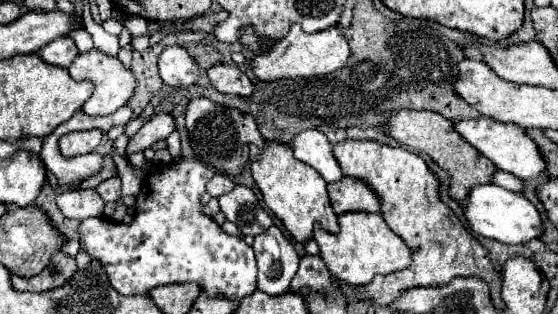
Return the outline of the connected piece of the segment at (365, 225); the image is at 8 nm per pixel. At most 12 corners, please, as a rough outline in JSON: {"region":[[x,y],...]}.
{"region":[[380,213],[316,225],[328,271],[348,285],[406,269],[404,241]]}

